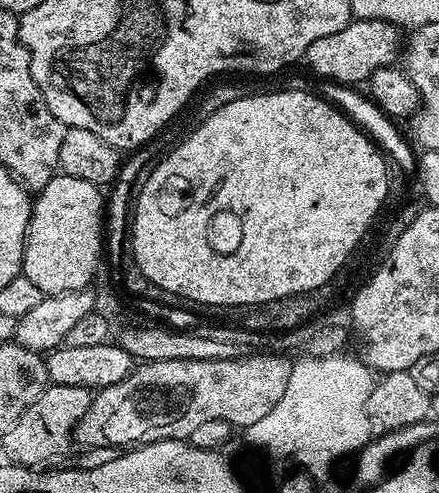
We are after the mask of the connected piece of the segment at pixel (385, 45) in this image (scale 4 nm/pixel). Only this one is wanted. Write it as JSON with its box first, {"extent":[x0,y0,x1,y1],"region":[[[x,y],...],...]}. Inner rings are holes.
{"extent":[304,20,404,86],"region":[[[351,20],[348,27],[344,27],[344,31],[340,31],[336,35],[324,35],[324,39],[316,39],[316,43],[312,43],[312,47],[306,49],[304,58],[305,64],[310,64],[310,69],[316,76],[322,77],[327,82],[337,82],[344,86],[357,86],[357,81],[365,82],[378,69],[383,69],[385,65],[394,65],[399,60],[400,50],[404,45],[404,37],[399,26],[393,25],[390,21],[359,21]]]}

